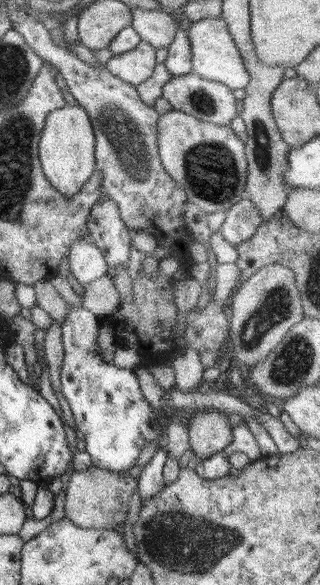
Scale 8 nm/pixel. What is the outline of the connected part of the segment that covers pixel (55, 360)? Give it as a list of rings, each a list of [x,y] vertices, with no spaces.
[[[52,319],[52,324],[45,332],[43,351],[45,352],[45,362],[49,367],[50,382],[53,389],[61,391],[60,373],[64,360],[61,324]]]

